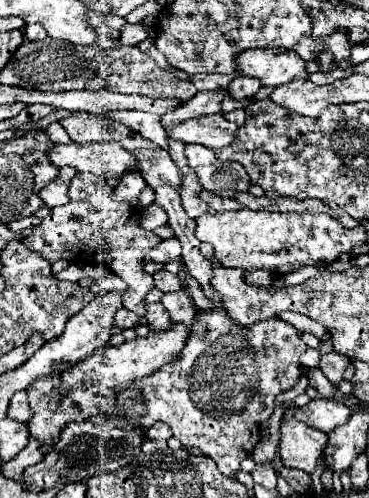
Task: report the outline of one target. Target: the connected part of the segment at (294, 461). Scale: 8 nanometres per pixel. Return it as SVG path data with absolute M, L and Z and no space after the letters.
M289 407L281 419L281 439L279 439L279 455L281 463L289 467L303 469L313 473L321 449L327 445L327 433L317 431L295 419L299 407Z

